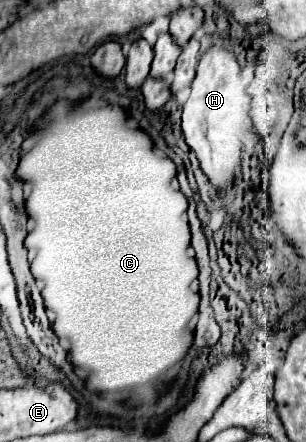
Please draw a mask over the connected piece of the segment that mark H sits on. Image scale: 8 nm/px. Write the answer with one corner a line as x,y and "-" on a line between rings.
217,46
207,50
197,66
197,86
191,84
191,94
183,106
181,118
185,142
191,150
195,150
203,174
219,190
219,194
227,194
235,184
237,168
241,162
239,128
247,118
247,110
245,82
233,54

